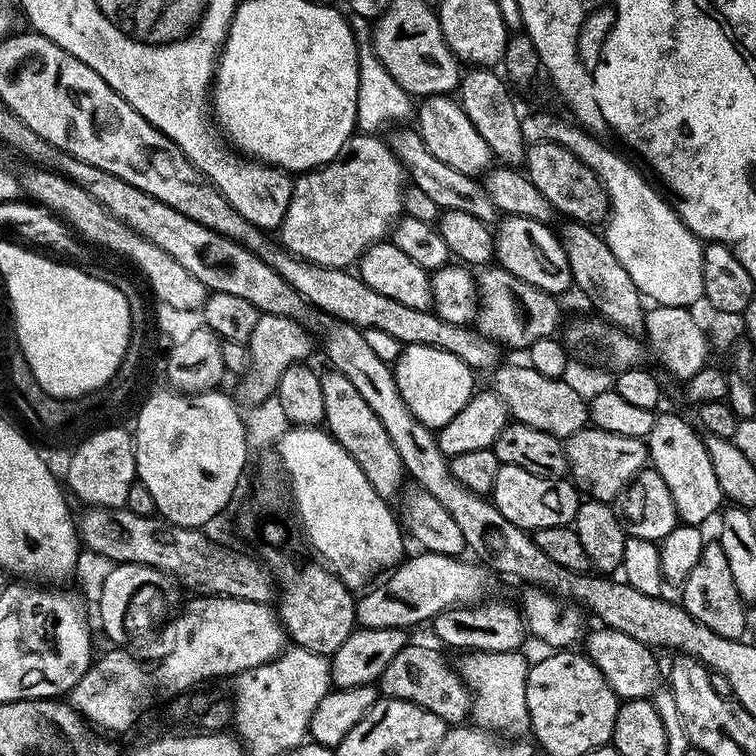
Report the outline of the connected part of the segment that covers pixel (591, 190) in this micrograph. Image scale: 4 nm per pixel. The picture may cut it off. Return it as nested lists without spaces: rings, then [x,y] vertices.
[[[534,144],[527,149],[523,160],[526,175],[538,186],[541,194],[547,198],[561,217],[569,221],[591,226],[598,225],[608,215],[608,195],[602,182],[570,150],[561,144]]]

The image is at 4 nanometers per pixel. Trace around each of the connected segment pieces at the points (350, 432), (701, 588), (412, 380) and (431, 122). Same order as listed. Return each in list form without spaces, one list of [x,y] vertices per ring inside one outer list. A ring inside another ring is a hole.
[[[328,370],[328,373],[325,371],[321,375],[320,381],[322,382],[322,402],[324,403],[324,424],[327,431],[331,432],[332,437],[348,451],[350,458],[354,458],[354,462],[358,462],[362,474],[366,474],[370,486],[374,486],[377,494],[383,500],[395,501],[405,487],[406,473],[402,458],[398,458],[398,450],[394,450],[394,446],[386,434],[386,426],[382,426],[382,422],[378,422],[378,414],[374,414],[374,410],[370,410],[370,406],[366,406],[362,394],[358,394],[358,390],[354,390],[350,378],[346,378],[341,372]]]
[[[718,542],[705,543],[702,558],[698,558],[694,570],[690,570],[690,574],[684,579],[682,591],[682,607],[698,622],[702,622],[702,626],[708,626],[714,634],[730,640],[739,640],[745,635],[744,627],[748,624],[749,609],[739,597],[733,575],[730,574],[729,563],[726,562],[726,556]]]
[[[407,345],[396,360],[394,371],[398,390],[406,406],[410,406],[418,422],[433,430],[446,426],[446,422],[450,422],[450,418],[454,418],[474,394],[473,369],[468,368],[466,362],[462,362],[454,354],[438,350],[434,346]]]
[[[451,95],[423,97],[414,112],[414,127],[438,162],[446,162],[446,166],[467,176],[479,177],[489,171],[494,160],[492,150],[467,118],[459,99]]]

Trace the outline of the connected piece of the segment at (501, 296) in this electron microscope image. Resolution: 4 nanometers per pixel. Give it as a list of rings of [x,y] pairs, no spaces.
[[[499,266],[481,267],[475,277],[478,293],[478,311],[474,321],[476,331],[505,349],[520,350],[526,350],[538,342],[538,338],[557,335],[556,327],[562,317],[557,297],[546,290],[538,290],[538,286],[530,286],[530,282],[522,282],[522,278]]]

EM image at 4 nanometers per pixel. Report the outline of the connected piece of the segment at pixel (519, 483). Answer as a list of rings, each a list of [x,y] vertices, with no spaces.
[[[501,464],[494,478],[490,499],[502,518],[514,522],[514,526],[523,528],[529,534],[546,530],[546,526],[571,525],[582,503],[581,493],[571,479],[538,478],[538,474],[529,474],[527,470],[509,464]]]

